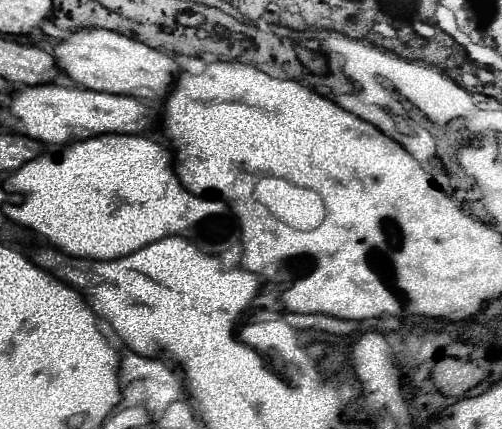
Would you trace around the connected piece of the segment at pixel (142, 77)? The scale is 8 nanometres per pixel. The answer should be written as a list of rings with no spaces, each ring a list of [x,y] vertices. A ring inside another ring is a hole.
[[[99,28],[73,30],[69,38],[53,46],[57,68],[73,82],[83,84],[89,90],[103,90],[109,94],[127,94],[135,98],[149,98],[163,102],[179,74],[179,66],[165,54],[145,46],[139,40],[115,34]]]

